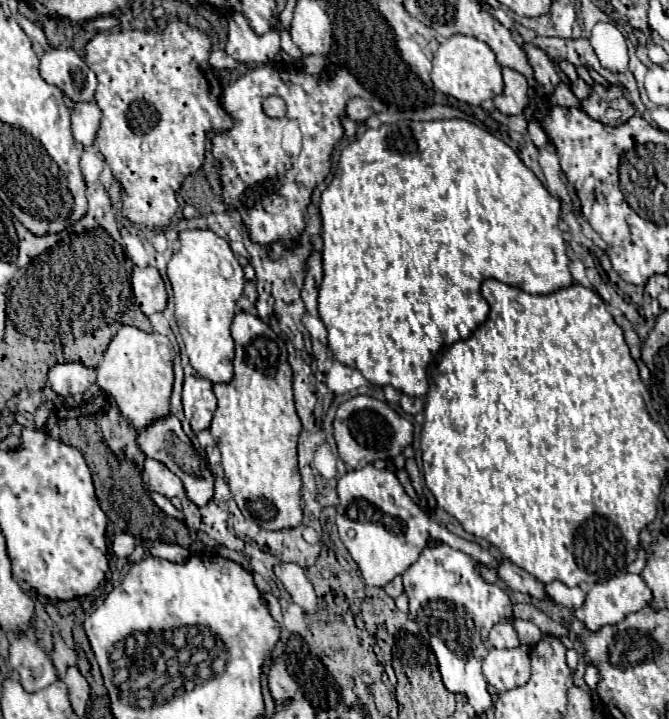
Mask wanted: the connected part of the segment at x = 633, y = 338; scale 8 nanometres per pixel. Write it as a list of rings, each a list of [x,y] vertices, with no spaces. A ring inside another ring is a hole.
[[[616,316],[616,324],[622,326],[622,330],[624,330],[624,338],[626,338],[626,344],[628,344],[628,348],[630,348],[632,358],[634,358],[634,360],[640,360],[640,358],[642,358],[642,356],[640,356],[640,340],[638,340],[636,332],[632,330],[630,322],[628,322],[624,316]]]

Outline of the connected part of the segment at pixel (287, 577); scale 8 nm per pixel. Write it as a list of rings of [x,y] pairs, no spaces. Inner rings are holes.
[[[294,562],[276,564],[274,574],[284,584],[284,588],[292,596],[292,600],[302,610],[306,610],[306,612],[316,610],[316,594],[314,594],[314,588],[312,588],[310,580],[306,578],[306,570],[302,566],[298,566]]]

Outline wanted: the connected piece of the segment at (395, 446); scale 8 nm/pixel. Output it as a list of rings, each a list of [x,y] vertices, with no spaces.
[[[354,396],[342,402],[334,418],[338,454],[350,470],[360,470],[376,460],[392,460],[412,444],[412,422],[372,396]]]

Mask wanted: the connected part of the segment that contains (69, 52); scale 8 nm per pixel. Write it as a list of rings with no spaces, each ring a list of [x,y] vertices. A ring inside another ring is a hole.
[[[48,48],[40,58],[40,76],[60,86],[74,102],[90,102],[94,98],[96,74],[72,48]]]

